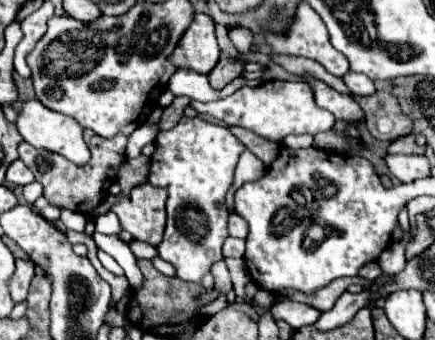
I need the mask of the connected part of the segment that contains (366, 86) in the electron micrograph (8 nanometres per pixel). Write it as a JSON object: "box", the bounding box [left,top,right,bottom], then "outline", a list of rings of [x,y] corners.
{"box":[342,71,376,95],"outline":[[[348,71],[346,75],[342,75],[342,81],[350,89],[350,93],[354,93],[354,95],[372,95],[376,91],[374,83],[366,75],[362,75],[362,73]]]}

